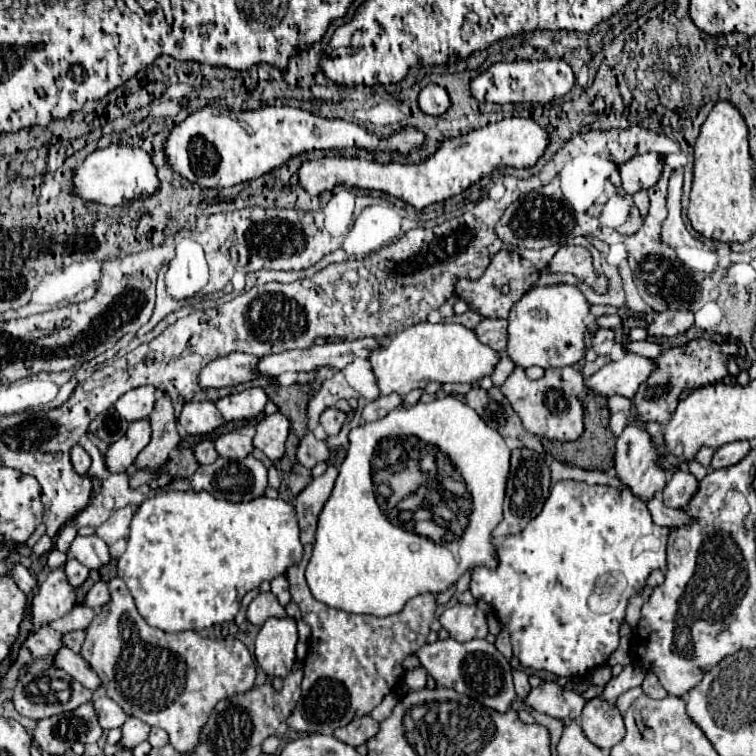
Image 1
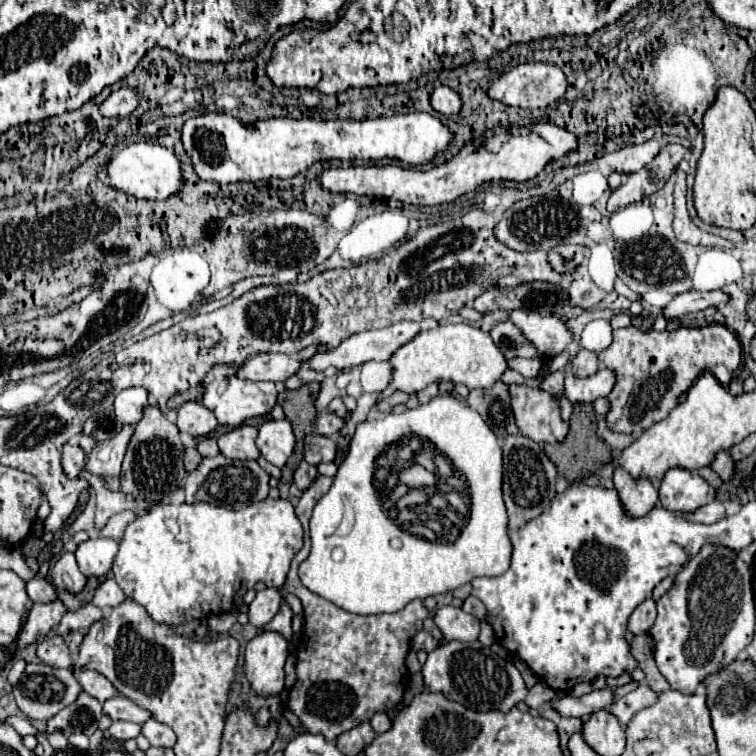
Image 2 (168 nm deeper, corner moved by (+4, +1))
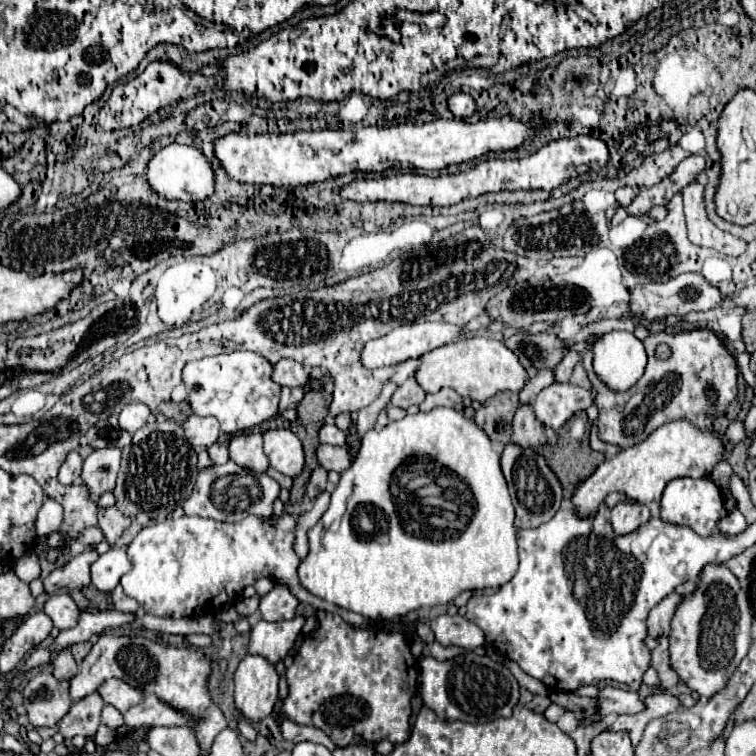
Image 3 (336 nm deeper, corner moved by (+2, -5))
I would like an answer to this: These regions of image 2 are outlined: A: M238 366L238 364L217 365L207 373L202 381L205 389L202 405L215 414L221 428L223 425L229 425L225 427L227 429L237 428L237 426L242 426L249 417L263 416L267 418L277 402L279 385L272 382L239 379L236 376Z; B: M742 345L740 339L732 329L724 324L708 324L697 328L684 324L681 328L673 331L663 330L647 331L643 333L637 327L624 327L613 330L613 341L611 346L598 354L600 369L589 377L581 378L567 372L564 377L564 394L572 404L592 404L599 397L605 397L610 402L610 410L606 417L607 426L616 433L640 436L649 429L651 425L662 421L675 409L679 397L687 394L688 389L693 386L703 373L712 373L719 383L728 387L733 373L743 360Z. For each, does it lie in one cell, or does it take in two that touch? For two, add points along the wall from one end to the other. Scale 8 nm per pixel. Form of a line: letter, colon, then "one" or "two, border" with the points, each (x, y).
A: one
B: two, border (600, 368), (606, 366), (616, 376), (616, 382), (606, 398)

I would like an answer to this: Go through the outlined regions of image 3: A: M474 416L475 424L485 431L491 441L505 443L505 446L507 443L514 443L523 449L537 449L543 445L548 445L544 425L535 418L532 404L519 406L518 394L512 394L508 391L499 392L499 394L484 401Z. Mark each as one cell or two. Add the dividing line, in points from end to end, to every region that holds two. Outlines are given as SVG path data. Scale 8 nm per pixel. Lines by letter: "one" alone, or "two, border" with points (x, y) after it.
A: two, border (518, 405), (511, 419), (510, 442)

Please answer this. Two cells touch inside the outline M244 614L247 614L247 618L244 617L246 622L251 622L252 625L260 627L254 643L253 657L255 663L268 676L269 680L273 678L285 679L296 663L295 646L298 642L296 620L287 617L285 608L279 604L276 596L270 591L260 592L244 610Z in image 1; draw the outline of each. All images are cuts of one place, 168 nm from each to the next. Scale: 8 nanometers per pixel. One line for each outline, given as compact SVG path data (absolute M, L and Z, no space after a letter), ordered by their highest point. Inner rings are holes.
M270 591L260 592L244 610L244 614L247 614L247 618L244 617L246 622L251 622L252 625L258 627L262 627L269 618L287 617L285 608L279 604L276 596Z
M269 618L255 639L253 657L268 679L285 679L296 663L297 623L293 618Z

